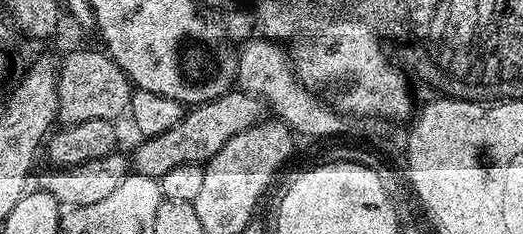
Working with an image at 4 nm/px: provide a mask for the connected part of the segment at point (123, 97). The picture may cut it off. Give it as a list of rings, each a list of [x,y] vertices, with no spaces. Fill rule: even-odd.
[[[77,49],[65,57],[57,79],[57,121],[62,126],[83,123],[85,120],[113,121],[130,108],[127,74],[113,62],[108,53],[97,49]],[[98,49],[98,50],[97,50]]]

